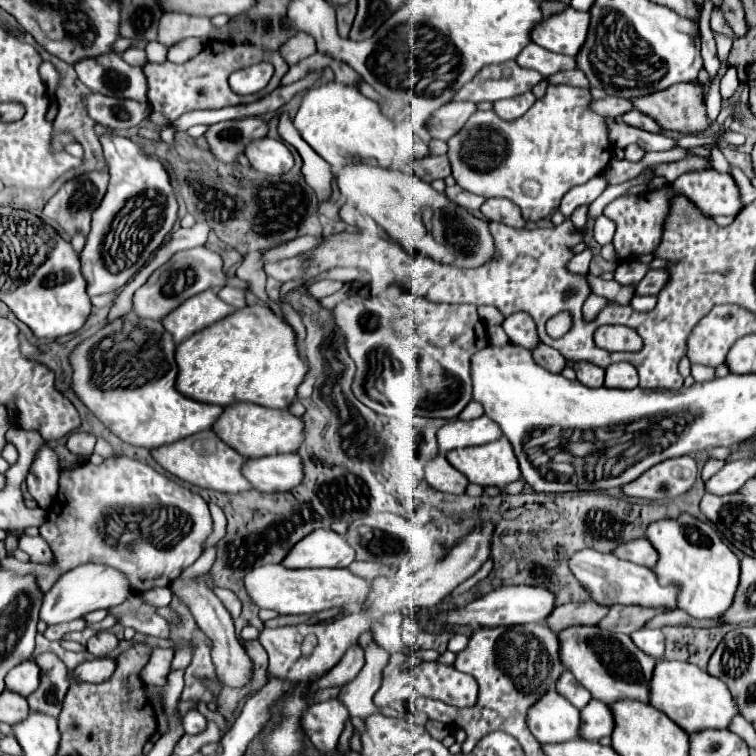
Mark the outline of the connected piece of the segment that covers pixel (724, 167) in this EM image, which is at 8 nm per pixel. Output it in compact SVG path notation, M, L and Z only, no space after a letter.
M715 147L711 152L711 158L713 159L712 166L721 173L728 172L729 171L729 163L720 152L720 149L718 147Z

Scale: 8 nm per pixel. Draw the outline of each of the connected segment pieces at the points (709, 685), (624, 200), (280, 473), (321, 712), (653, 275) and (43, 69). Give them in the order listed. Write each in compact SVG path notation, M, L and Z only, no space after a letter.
M662 659L656 663L650 683L650 705L666 713L688 733L698 733L704 729L728 729L730 719L738 715L738 705L734 705L734 697L718 677L712 677L708 671L682 661Z
M646 193L640 197L618 197L612 203L606 205L604 215L610 217L616 223L616 235L614 235L614 247L620 259L628 259L630 255L640 253L652 253L660 243L662 235L662 223L668 213L666 197L664 193Z
M298 453L248 459L242 471L252 487L264 493L290 491L304 479L304 463Z
M340 699L312 705L304 715L304 729L320 753L336 751L338 739L350 721L350 713Z
M650 269L640 283L636 283L636 295L658 295L668 279L668 273L662 269Z
M42 61L40 63L40 77L42 77L48 93L54 95L58 91L58 87L60 87L60 73L58 73L58 69L50 61Z

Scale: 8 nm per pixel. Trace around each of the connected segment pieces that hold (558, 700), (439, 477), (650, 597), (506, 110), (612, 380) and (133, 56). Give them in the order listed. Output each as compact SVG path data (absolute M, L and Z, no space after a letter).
M548 691L534 707L530 707L528 727L532 735L544 745L582 739L578 733L580 711L556 691Z
M442 453L436 455L426 465L426 481L430 483L430 487L444 491L444 493L454 493L454 495L466 493L466 487L470 483L468 477L464 473L460 473L458 469L454 469Z
M582 549L570 559L570 569L576 579L590 591L592 599L600 605L646 605L652 609L664 607L668 611L678 607L678 585L660 585L652 569L622 561L614 555L604 555L594 549Z
M522 93L518 97L510 97L494 103L494 113L502 119L518 119L534 105L534 101L536 97L532 93Z
M614 363L606 367L606 387L634 389L638 387L638 371L630 363Z
M130 47L130 49L126 49L126 51L122 53L122 59L124 59L126 63L130 63L130 65L144 65L144 63L148 61L146 51L140 49L140 47Z

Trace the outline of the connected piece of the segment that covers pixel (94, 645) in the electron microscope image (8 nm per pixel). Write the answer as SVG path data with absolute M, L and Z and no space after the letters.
M102 631L102 633L96 633L94 637L90 637L86 649L88 653L92 653L94 657L106 657L110 655L114 649L118 647L118 637L114 633L108 633L108 631Z

